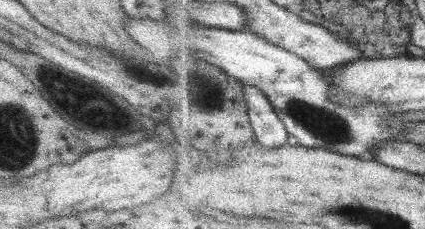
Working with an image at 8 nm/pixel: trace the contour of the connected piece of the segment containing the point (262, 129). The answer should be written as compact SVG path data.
M254 86L245 87L245 98L249 104L249 117L256 141L270 149L286 145L290 137L289 130L278 117L270 98L259 87Z

